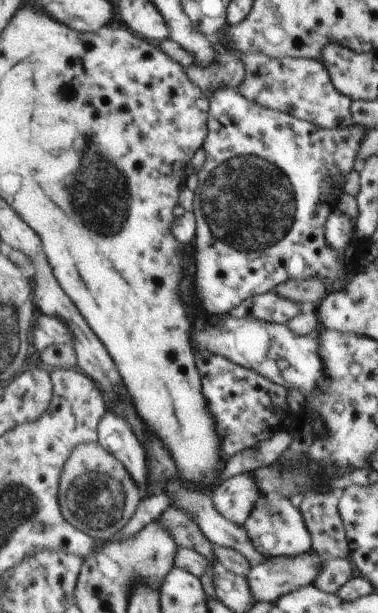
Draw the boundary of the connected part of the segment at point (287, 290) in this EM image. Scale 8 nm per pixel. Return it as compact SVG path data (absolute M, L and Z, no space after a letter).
M320 277L291 280L288 283L279 284L275 290L281 297L290 299L292 302L320 306L329 295L328 285L325 282Z

